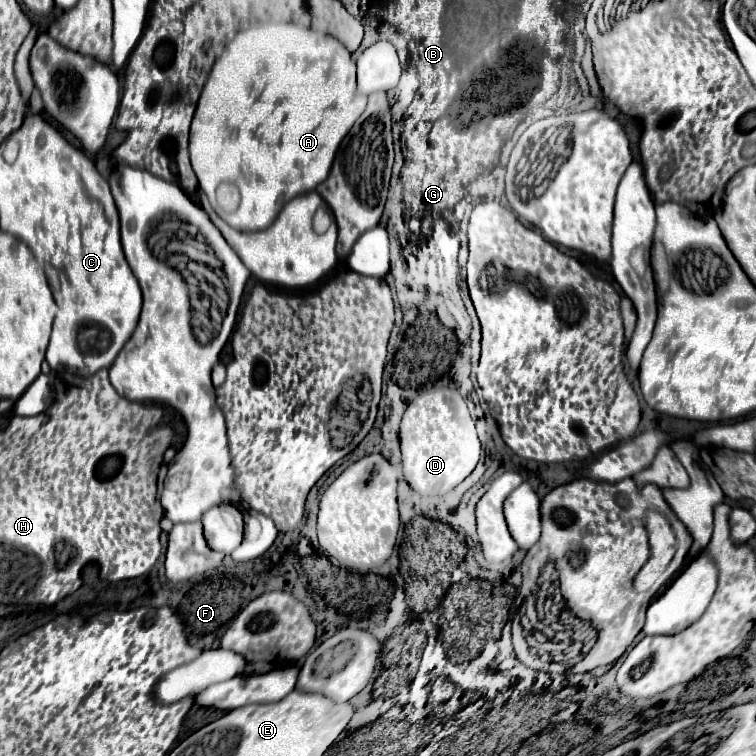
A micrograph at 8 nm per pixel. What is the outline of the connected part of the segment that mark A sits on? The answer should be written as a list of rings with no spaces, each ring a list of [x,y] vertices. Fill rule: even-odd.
[[[260,24],[248,30],[242,30],[236,34],[236,38],[224,48],[224,52],[216,58],[212,72],[204,84],[204,90],[200,94],[200,100],[196,104],[196,114],[192,118],[192,126],[190,126],[190,162],[192,168],[198,176],[198,186],[206,192],[208,200],[212,202],[212,208],[216,210],[216,214],[228,222],[232,228],[240,230],[240,232],[252,232],[252,230],[264,230],[268,228],[274,218],[278,216],[278,212],[282,210],[282,206],[292,200],[294,196],[312,192],[322,180],[326,180],[334,154],[342,142],[342,138],[350,132],[352,124],[356,122],[356,118],[364,112],[366,108],[366,98],[356,96],[356,64],[350,58],[350,52],[338,44],[338,40],[334,40],[334,36],[328,36],[324,32],[316,32],[316,30],[308,30],[308,28],[300,28],[294,24]],[[220,184],[232,184],[236,188],[234,194],[238,194],[238,206],[234,212],[226,212],[218,206],[216,200],[218,198],[218,188]]]

